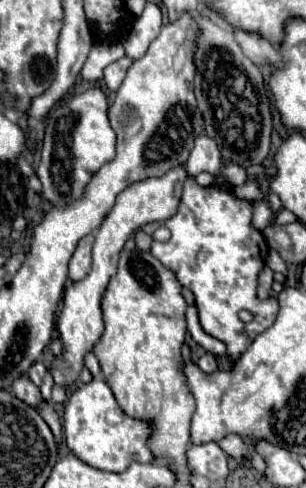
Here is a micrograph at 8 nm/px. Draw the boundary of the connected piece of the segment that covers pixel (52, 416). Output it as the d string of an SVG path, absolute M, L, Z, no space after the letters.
M42 401L42 403L38 405L38 411L40 411L42 419L50 425L50 429L52 429L56 441L60 443L60 441L62 441L62 425L60 425L60 419L58 419L58 413L54 411L54 407L50 407L46 401Z

